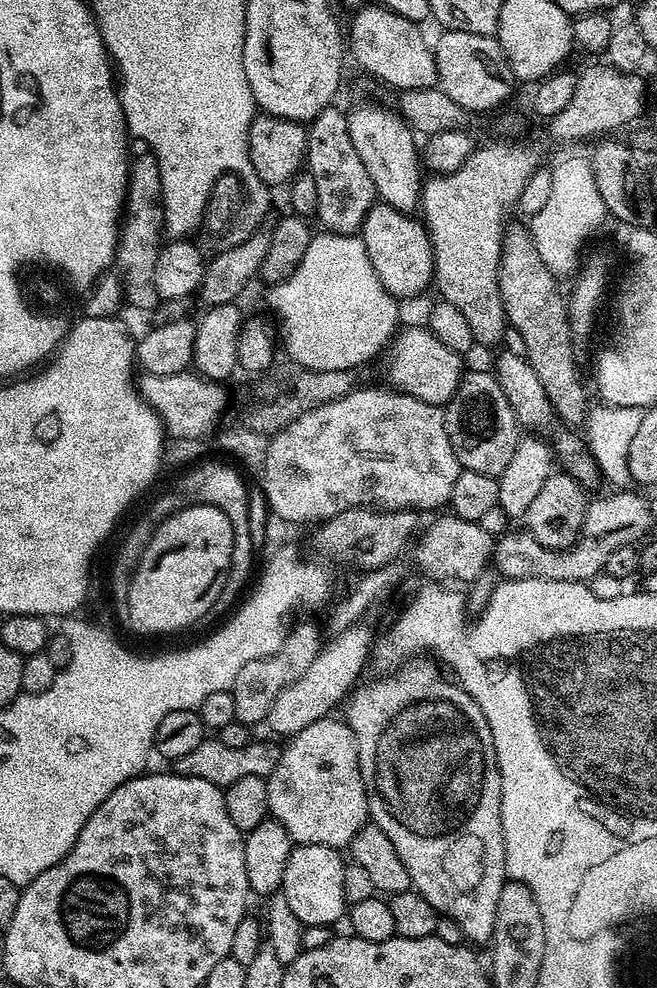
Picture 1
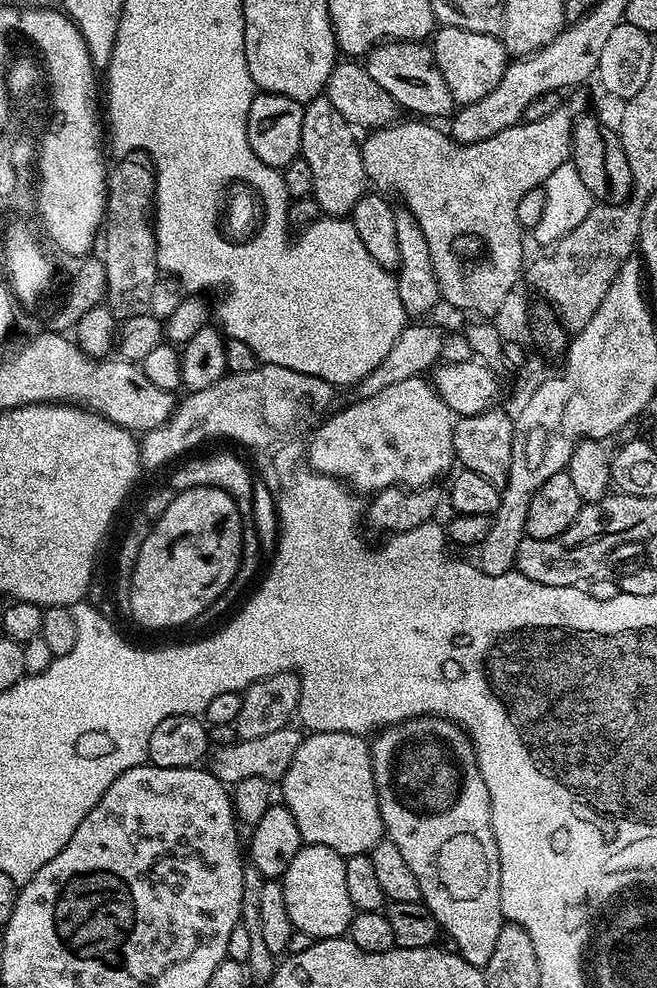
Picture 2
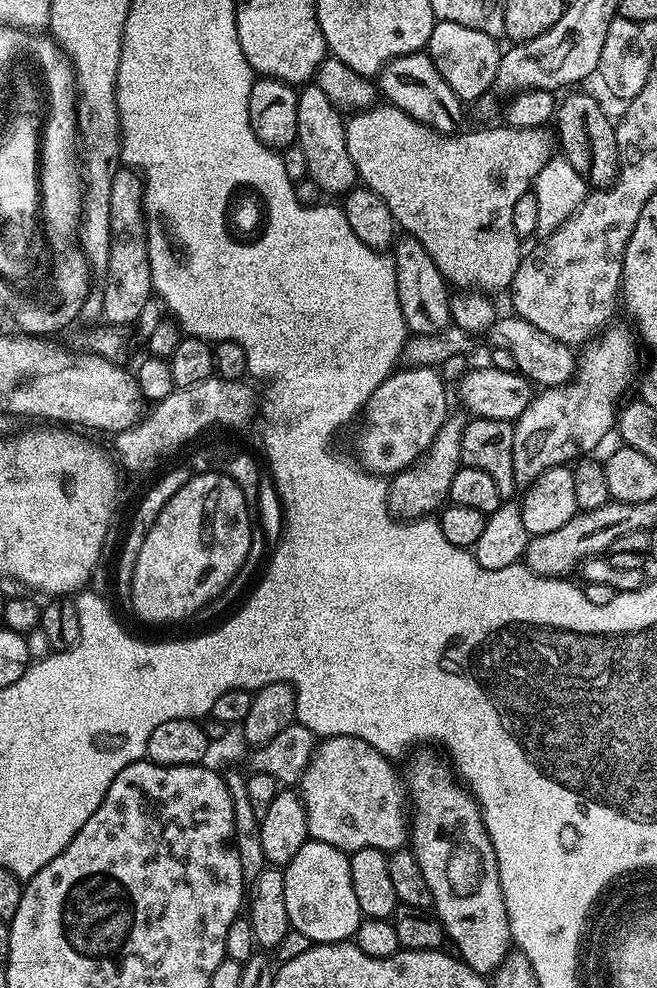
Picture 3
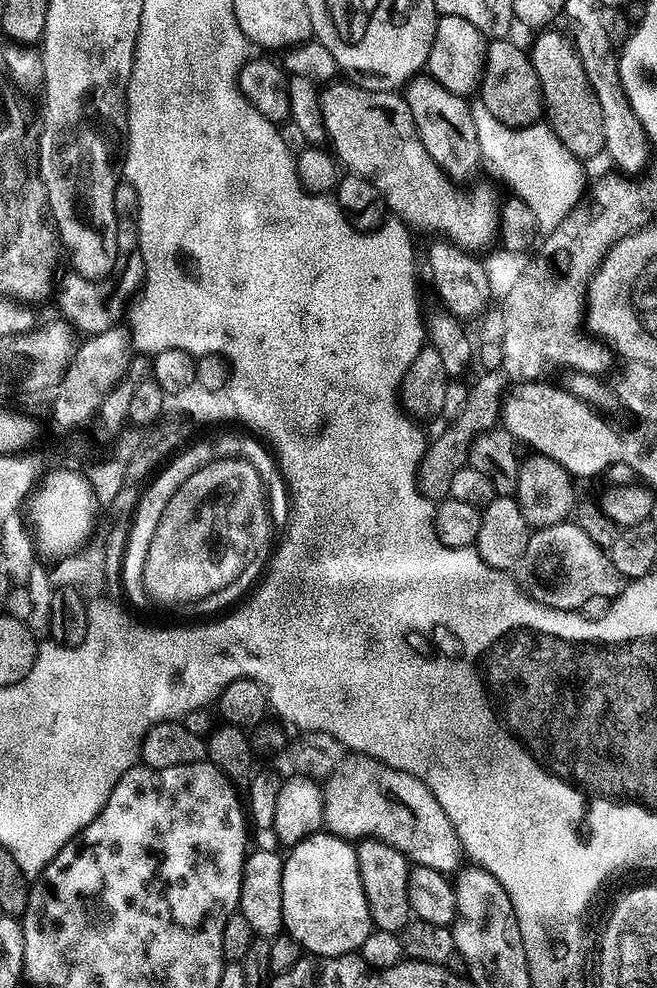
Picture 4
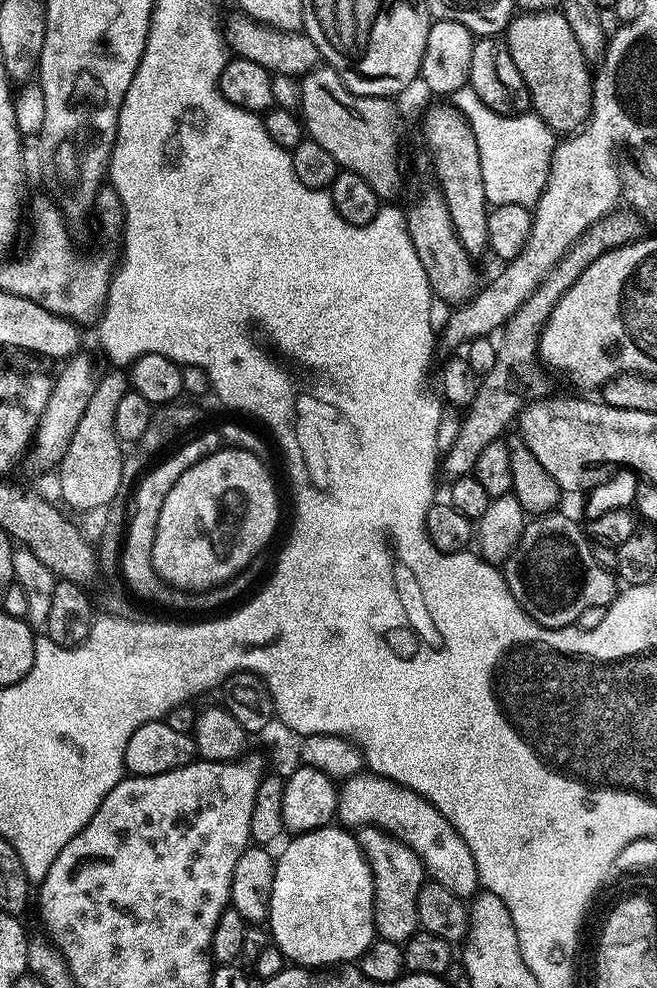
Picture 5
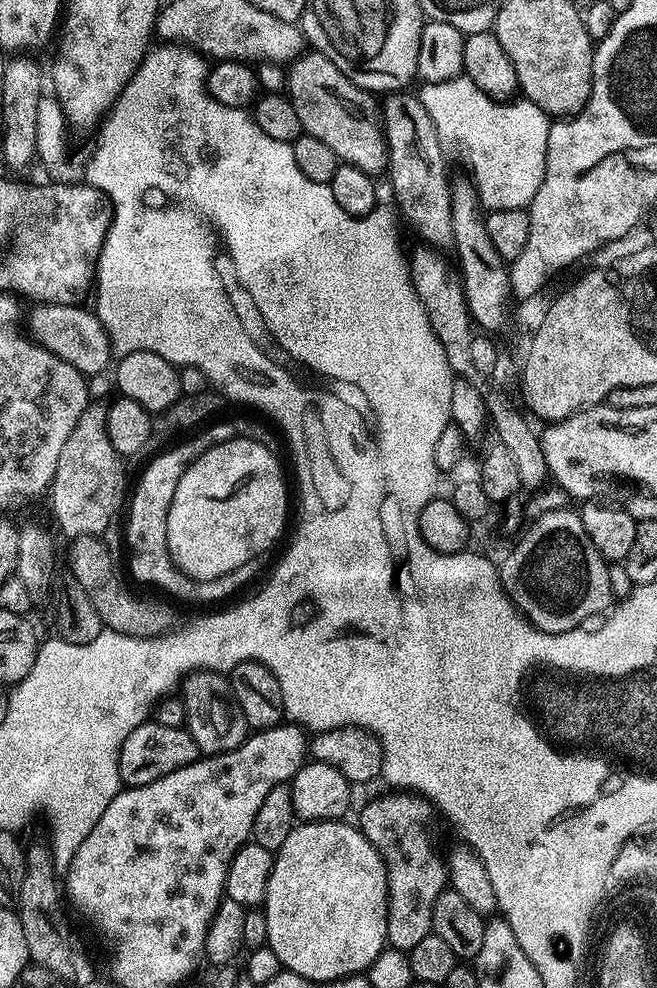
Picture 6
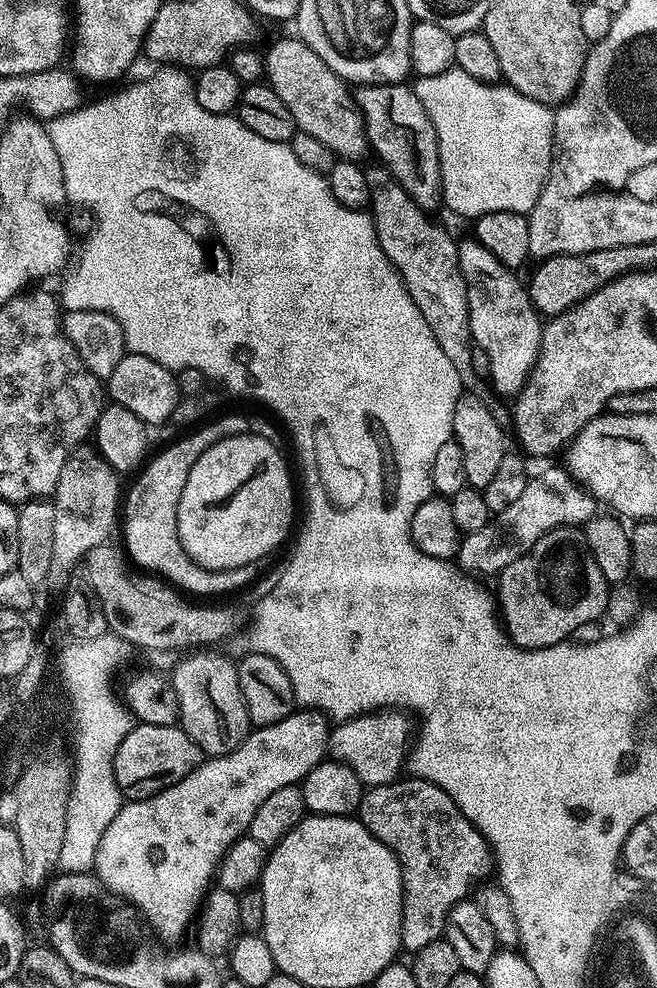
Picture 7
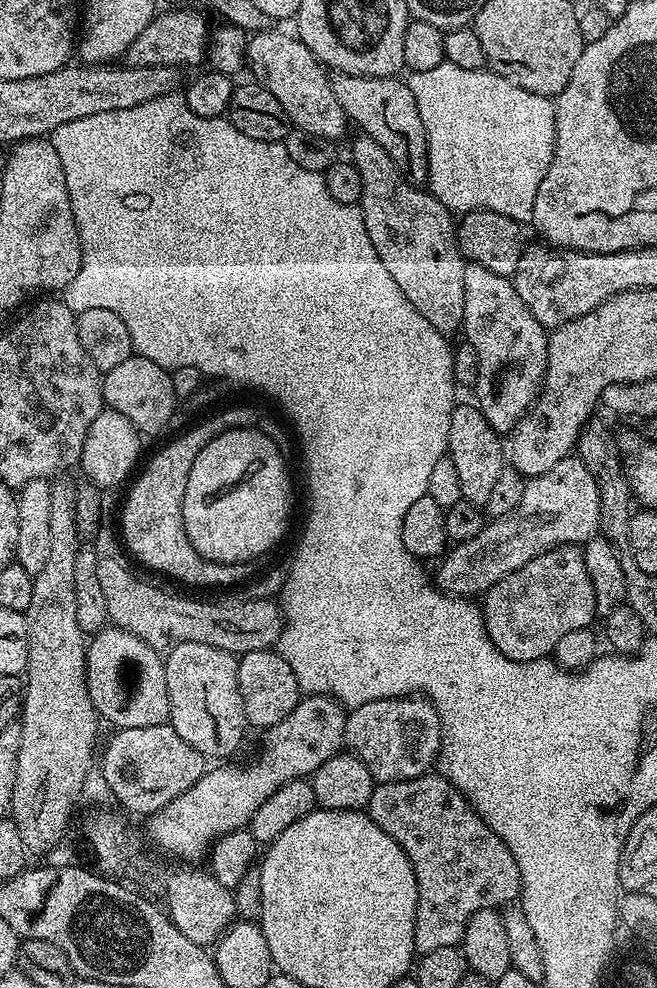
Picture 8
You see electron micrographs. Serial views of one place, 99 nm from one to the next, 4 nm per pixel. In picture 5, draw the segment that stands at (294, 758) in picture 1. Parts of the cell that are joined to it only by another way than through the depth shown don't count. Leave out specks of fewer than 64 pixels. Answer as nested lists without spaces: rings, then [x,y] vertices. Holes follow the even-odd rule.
[[[361,770],[339,785],[336,816],[339,823],[349,829],[365,826],[381,828],[410,846],[410,850],[414,850],[423,862],[425,873],[461,900],[468,902],[477,895],[481,882],[470,846],[466,846],[458,830],[425,796],[418,795],[405,784],[378,776],[371,770]]]

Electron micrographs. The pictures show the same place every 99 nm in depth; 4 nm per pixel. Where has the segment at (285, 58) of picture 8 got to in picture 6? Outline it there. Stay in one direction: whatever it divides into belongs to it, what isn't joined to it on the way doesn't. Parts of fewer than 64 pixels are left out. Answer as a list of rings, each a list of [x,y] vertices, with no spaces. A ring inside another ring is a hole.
[[[308,50],[299,60],[292,61],[286,72],[286,96],[292,101],[301,126],[307,135],[324,142],[340,162],[376,178],[387,169],[388,145],[384,142],[378,104],[363,88],[349,82],[338,66],[318,51]]]

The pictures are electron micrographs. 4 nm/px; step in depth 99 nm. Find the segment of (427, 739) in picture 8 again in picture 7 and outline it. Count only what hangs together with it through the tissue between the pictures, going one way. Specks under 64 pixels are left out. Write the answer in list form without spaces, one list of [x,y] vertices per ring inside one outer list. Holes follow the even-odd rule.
[[[381,710],[353,716],[351,720],[341,720],[328,733],[327,755],[339,764],[350,766],[350,770],[354,770],[354,774],[358,774],[368,788],[389,784],[401,775],[410,748],[407,718],[400,710]]]

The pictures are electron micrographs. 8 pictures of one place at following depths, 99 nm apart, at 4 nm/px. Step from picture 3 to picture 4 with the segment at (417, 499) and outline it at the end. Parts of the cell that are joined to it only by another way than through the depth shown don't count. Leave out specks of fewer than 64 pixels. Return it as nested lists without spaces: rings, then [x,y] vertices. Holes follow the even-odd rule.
[[[481,375],[475,384],[469,387],[462,412],[453,420],[447,421],[448,429],[433,440],[431,437],[430,443],[425,447],[424,457],[420,459],[420,465],[416,468],[416,487],[421,496],[426,496],[433,502],[439,502],[448,496],[450,481],[454,479],[454,474],[458,474],[458,470],[462,470],[467,465],[468,448],[476,435],[485,432],[488,428],[497,427],[500,420],[502,389],[505,387],[506,380],[486,380]]]

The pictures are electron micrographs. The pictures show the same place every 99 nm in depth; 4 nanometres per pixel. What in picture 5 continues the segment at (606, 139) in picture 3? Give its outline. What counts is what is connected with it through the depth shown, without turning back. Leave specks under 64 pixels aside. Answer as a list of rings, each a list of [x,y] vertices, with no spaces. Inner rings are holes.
[[[563,11],[517,15],[506,29],[506,43],[514,58],[514,66],[518,66],[532,96],[531,111],[539,116],[540,121],[556,134],[572,134],[583,128],[592,115],[594,76]]]

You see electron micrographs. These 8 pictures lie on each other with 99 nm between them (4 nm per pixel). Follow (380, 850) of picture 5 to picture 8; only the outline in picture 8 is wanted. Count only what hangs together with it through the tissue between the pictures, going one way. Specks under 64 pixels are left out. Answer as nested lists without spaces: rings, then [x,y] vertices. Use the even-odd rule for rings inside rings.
[[[425,774],[402,782],[377,784],[370,794],[366,811],[375,824],[382,826],[382,830],[402,846],[406,858],[410,858],[410,866],[418,882],[418,910],[414,926],[417,953],[457,947],[463,941],[464,928],[474,913],[483,908],[499,909],[511,905],[519,897],[520,875],[514,854],[510,854],[506,842],[486,826],[467,796],[445,776]]]

